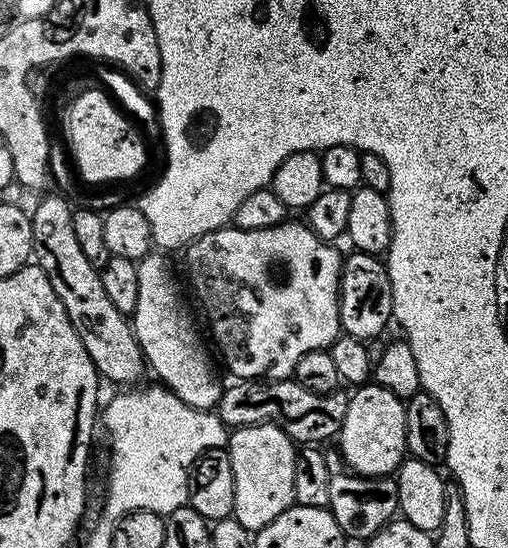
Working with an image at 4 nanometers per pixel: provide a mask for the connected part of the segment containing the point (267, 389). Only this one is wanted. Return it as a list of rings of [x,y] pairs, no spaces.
[[[296,378],[275,379],[265,381],[233,381],[222,390],[221,399],[218,401],[215,414],[222,419],[226,427],[236,429],[238,427],[254,427],[260,423],[274,423],[287,437],[297,445],[321,445],[324,439],[340,436],[343,417],[347,413],[349,395],[344,390],[338,389],[332,395],[320,395],[311,393],[311,389],[303,389],[303,385],[297,383]]]

